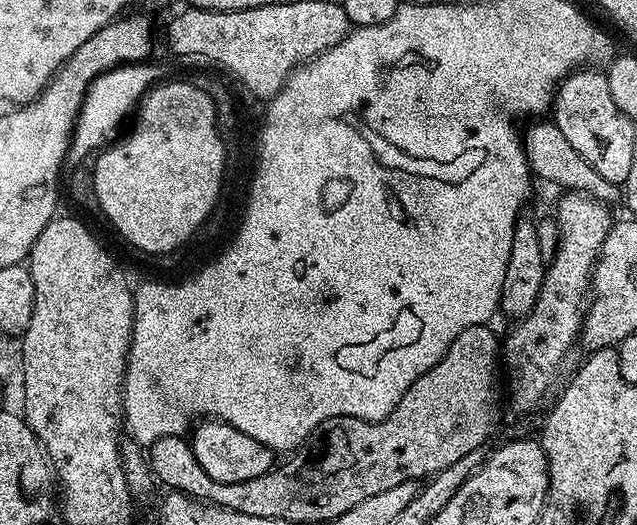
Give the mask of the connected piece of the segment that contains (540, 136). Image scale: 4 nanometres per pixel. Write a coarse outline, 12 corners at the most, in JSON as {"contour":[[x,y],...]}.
{"contour":[[554,121],[521,134],[532,175],[618,203],[621,190],[581,160]]}

